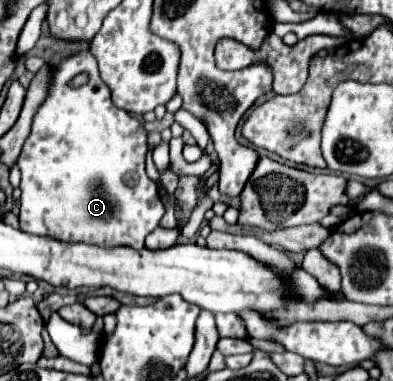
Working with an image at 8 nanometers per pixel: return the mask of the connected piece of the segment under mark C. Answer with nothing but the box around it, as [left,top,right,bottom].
[19,51,165,249]

